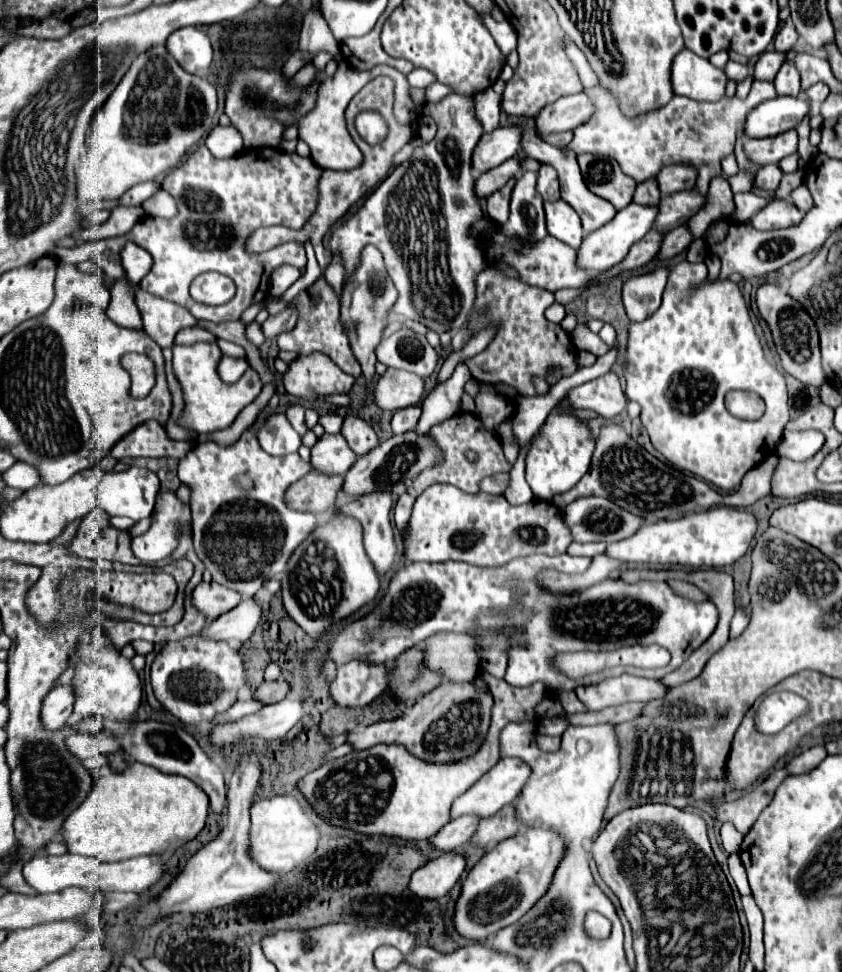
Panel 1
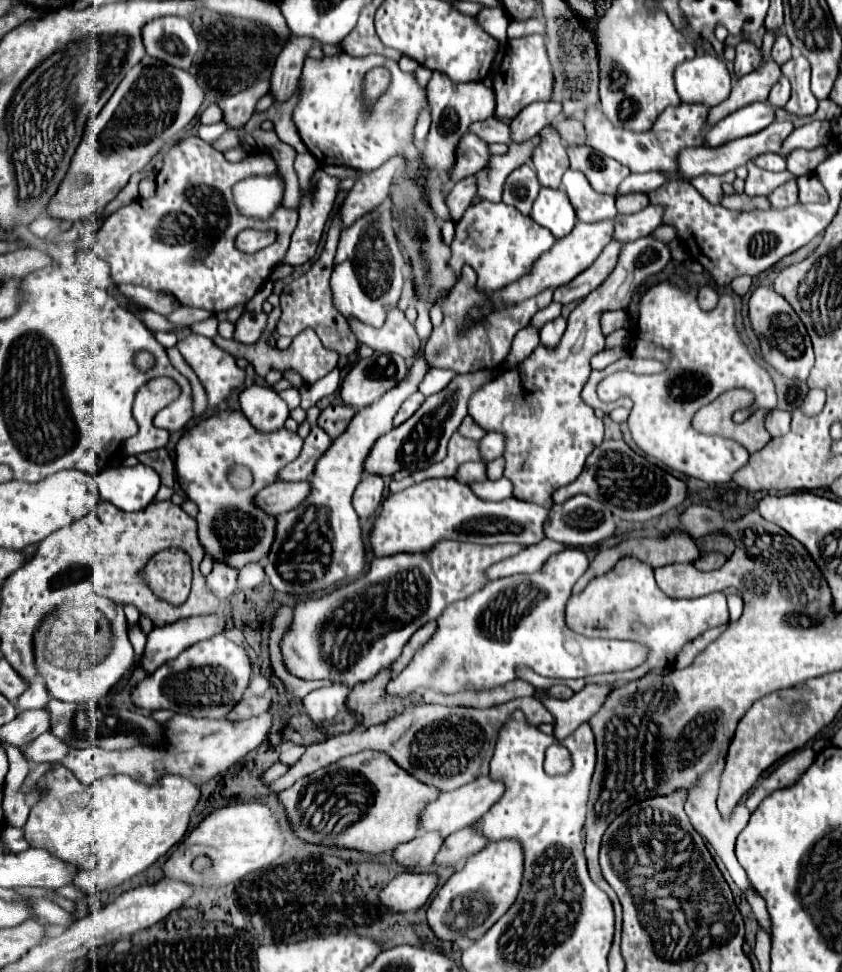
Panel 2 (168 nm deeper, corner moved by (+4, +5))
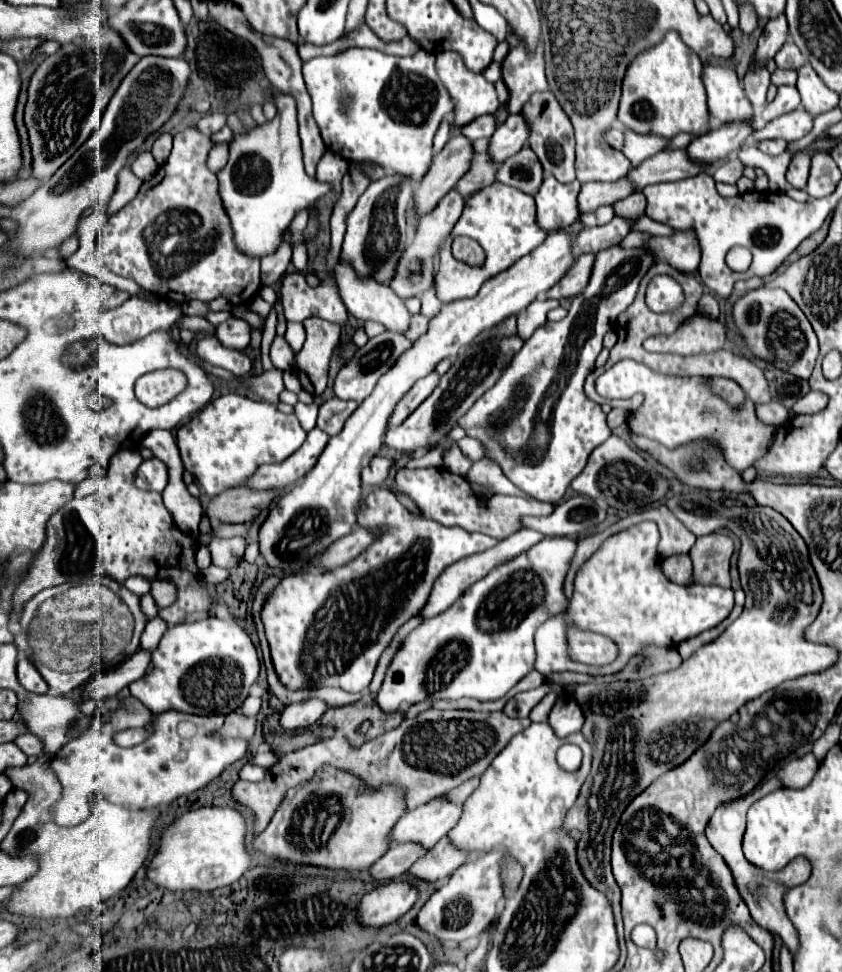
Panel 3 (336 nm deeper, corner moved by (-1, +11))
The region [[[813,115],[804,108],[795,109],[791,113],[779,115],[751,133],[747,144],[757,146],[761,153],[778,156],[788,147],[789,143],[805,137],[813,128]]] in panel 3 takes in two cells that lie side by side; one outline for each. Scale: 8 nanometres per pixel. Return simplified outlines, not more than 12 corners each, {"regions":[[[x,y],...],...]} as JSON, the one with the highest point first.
{"regions":[[[804,108],[771,119],[746,143],[766,140],[792,143],[813,128]],[[766,140],[757,144],[761,153],[778,156],[786,151],[784,140]]]}

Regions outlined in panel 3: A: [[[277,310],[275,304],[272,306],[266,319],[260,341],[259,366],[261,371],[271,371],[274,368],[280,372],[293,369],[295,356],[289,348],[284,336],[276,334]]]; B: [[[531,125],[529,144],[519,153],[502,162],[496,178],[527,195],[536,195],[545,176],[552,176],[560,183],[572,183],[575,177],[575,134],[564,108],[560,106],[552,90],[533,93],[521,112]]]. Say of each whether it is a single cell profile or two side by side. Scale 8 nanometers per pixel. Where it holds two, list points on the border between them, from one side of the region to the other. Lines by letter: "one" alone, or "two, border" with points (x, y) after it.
A: two, border (276, 334), (270, 343), (268, 352), (269, 359), (275, 367)
B: two, border (529, 145), (541, 164), (545, 175)

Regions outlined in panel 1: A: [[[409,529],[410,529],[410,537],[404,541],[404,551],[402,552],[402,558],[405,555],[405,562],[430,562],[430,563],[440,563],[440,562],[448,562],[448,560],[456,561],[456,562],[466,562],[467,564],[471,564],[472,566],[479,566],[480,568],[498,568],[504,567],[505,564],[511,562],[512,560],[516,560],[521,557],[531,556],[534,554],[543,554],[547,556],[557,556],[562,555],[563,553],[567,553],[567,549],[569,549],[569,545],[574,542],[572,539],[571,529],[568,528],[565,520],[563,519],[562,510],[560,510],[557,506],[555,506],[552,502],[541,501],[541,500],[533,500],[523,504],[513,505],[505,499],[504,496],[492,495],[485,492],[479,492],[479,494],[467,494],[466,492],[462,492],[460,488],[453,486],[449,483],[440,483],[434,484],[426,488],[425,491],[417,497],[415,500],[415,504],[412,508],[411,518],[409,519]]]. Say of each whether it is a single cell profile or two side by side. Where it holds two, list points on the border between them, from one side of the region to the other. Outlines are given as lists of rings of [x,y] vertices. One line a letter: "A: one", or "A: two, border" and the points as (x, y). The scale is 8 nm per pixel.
A: one

